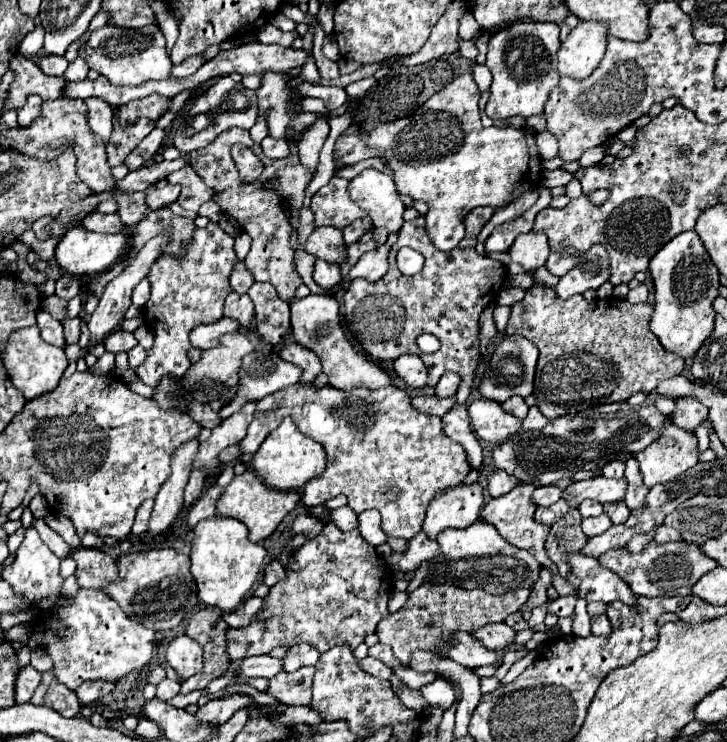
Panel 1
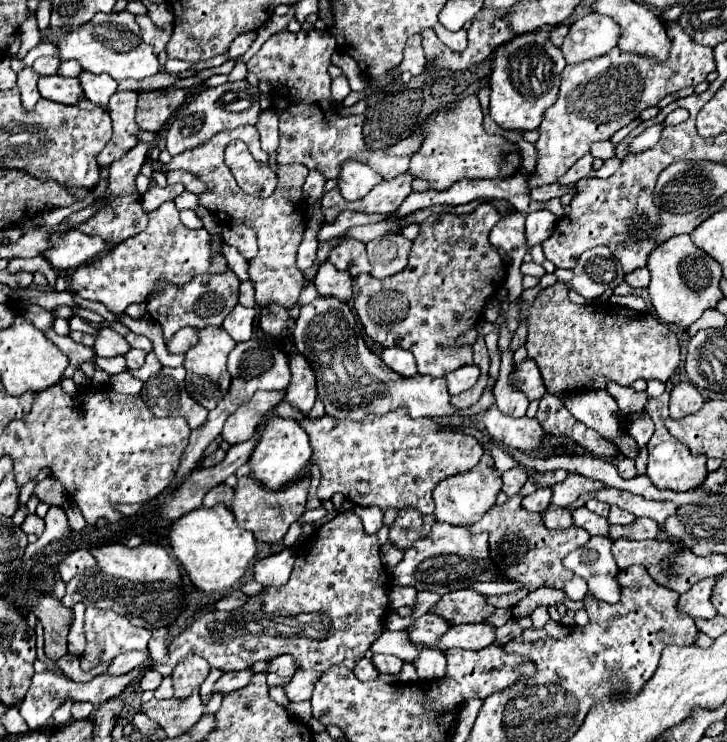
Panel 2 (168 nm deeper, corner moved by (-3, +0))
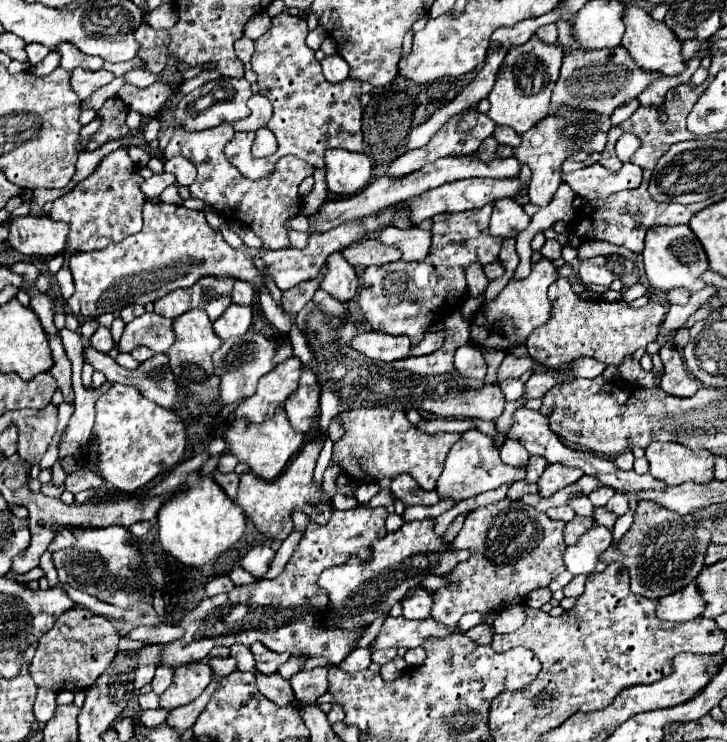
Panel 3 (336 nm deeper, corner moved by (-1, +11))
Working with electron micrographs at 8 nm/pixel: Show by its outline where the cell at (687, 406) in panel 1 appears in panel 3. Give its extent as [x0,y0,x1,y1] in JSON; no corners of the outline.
[660,347,698,397]

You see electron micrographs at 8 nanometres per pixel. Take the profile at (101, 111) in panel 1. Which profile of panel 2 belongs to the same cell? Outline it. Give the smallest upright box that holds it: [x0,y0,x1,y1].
[78,72,118,104]

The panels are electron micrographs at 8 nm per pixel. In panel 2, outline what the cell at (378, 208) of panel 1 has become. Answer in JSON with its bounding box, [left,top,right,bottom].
[338,162,382,201]

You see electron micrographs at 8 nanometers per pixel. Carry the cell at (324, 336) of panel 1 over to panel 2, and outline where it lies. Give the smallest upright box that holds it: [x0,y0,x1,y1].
[294,298,496,420]

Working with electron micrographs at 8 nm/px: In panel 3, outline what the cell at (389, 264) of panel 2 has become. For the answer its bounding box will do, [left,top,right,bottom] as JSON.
[372,227,430,261]

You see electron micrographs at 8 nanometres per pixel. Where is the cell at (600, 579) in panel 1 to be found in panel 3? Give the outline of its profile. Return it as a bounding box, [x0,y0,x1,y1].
[564,523,612,575]

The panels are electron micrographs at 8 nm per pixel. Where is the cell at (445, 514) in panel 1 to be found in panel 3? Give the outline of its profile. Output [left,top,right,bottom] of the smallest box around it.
[436,429,524,503]

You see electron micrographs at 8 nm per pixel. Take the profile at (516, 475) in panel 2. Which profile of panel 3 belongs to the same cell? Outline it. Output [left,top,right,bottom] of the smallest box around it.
[500,439,530,467]

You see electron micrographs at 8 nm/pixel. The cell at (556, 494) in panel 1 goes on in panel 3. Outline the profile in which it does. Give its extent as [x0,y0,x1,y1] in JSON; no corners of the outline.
[508,481,538,499]

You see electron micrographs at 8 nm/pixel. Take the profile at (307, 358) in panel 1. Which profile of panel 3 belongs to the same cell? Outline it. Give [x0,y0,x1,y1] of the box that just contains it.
[284,365,320,433]

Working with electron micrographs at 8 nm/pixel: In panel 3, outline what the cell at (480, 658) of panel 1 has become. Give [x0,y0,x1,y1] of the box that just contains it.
[402,589,432,619]

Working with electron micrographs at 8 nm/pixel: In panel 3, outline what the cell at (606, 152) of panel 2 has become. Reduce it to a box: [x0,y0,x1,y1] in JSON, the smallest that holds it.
[514,109,610,207]

